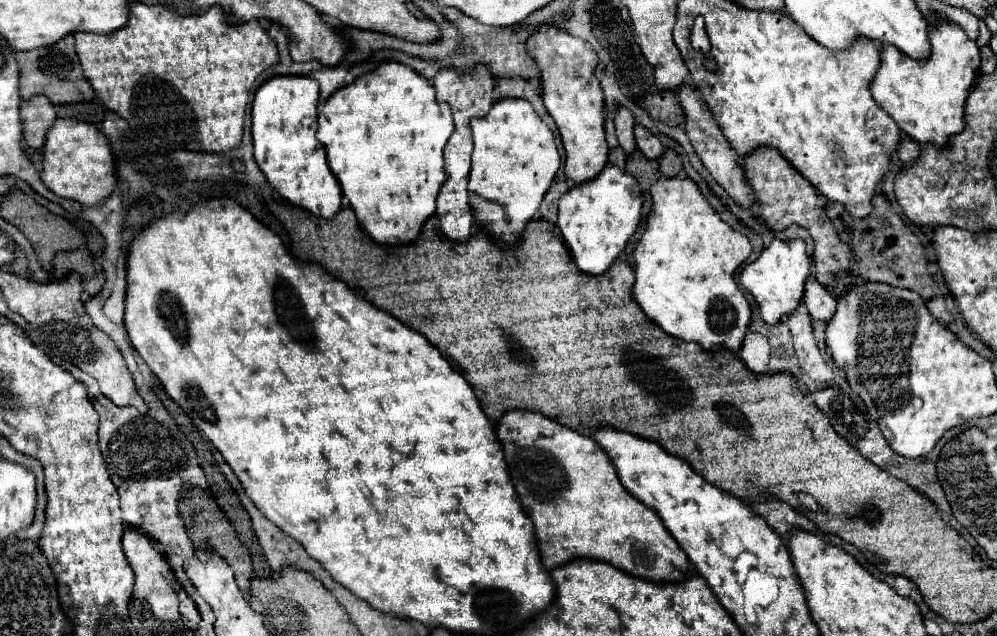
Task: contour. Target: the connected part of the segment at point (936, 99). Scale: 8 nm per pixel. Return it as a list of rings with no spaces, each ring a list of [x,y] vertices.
[[[935,12],[927,28],[927,38],[931,42],[931,54],[925,60],[913,60],[911,56],[901,54],[901,50],[897,50],[895,46],[881,46],[881,54],[879,54],[881,64],[871,80],[871,94],[873,100],[897,122],[901,132],[905,132],[909,138],[917,142],[933,142],[937,146],[945,146],[951,134],[963,130],[963,102],[967,98],[967,92],[971,92],[969,88],[977,80],[981,56],[977,44],[969,40],[969,36],[959,24]]]

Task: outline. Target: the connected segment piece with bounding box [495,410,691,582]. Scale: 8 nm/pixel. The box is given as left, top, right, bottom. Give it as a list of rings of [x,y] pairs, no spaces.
[[[509,410],[499,420],[495,432],[503,446],[507,470],[515,486],[517,498],[525,514],[533,522],[539,556],[547,570],[575,558],[611,562],[615,568],[631,576],[659,580],[659,582],[681,580],[691,570],[685,552],[675,542],[675,538],[665,530],[661,518],[651,508],[635,500],[621,486],[617,472],[611,466],[607,454],[589,436],[583,436],[577,430],[571,430],[563,424],[545,418],[543,414],[529,410]]]

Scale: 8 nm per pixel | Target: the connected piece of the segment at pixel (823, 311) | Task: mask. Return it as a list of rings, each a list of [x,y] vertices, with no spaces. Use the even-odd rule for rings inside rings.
[[[811,274],[811,276],[807,278],[803,302],[805,302],[811,318],[827,320],[827,318],[831,318],[831,314],[835,314],[835,298],[833,298],[833,294],[815,278],[815,274]]]

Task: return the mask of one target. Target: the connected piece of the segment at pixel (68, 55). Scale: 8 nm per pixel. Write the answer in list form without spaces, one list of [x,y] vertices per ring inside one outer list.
[[[73,34],[63,36],[59,42],[51,46],[43,46],[31,52],[15,52],[15,60],[19,64],[19,94],[21,98],[31,98],[35,94],[45,94],[53,104],[71,104],[93,100],[95,92],[91,82],[83,76],[83,68],[79,64],[75,52]]]

